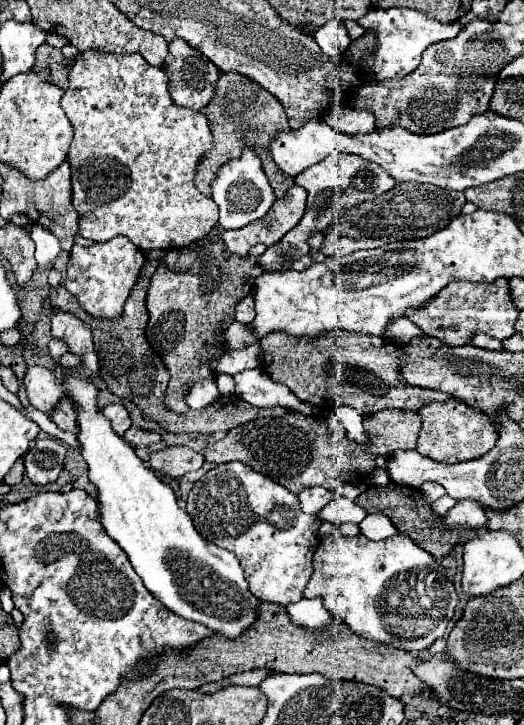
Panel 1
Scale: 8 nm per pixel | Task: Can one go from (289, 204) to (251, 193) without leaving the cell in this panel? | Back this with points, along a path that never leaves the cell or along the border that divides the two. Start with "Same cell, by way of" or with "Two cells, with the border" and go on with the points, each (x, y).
Two cells, with the border (225, 230), (238, 230), (248, 225), (248, 223), (253, 223), (256, 219), (261, 219), (272, 209), (272, 205), (277, 199)

